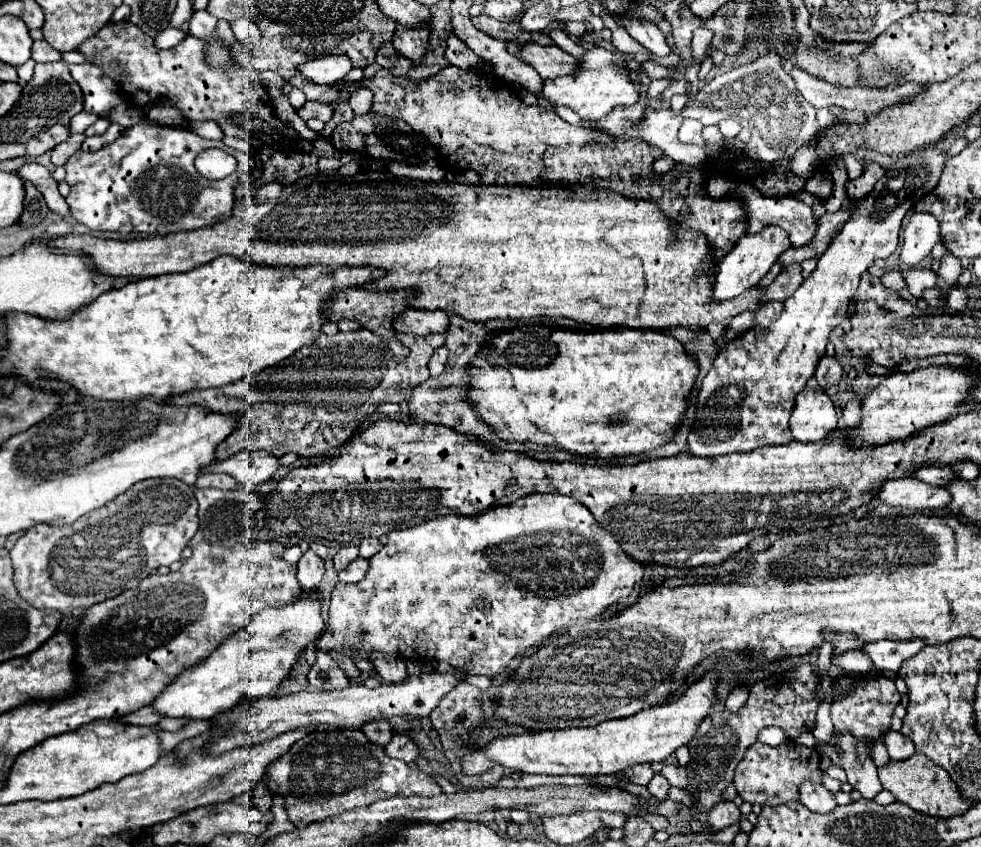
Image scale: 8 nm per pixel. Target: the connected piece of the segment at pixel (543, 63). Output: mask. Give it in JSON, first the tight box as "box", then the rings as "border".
{"box":[516,43,578,79],"border":[[[526,43],[520,47],[520,51],[516,53],[522,61],[530,63],[542,79],[554,79],[560,75],[570,75],[576,71],[578,61],[564,53],[562,49],[558,49],[556,45],[544,47],[537,43]]]}

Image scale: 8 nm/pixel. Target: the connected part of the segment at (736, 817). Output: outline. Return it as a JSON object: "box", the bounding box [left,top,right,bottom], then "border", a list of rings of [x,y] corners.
{"box":[708,802,740,831],"border":[[[719,802],[714,809],[710,809],[708,819],[710,819],[710,827],[720,831],[724,827],[730,827],[730,825],[738,823],[740,821],[740,811],[733,802]]]}

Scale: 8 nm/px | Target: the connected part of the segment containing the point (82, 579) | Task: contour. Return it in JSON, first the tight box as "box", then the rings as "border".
{"box":[10,479,198,609],"border":[[[150,479],[132,485],[128,493],[118,495],[110,505],[80,517],[72,525],[50,527],[34,525],[22,533],[10,551],[14,563],[14,583],[24,601],[36,609],[88,609],[122,591],[134,589],[142,577],[148,577],[160,565],[172,565],[180,559],[182,549],[198,531],[198,503],[192,487],[178,479]]]}

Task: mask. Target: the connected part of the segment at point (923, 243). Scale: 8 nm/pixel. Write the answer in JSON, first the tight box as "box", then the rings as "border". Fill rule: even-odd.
{"box":[900,213,940,267],"border":[[[914,213],[904,229],[904,243],[900,251],[900,261],[908,267],[918,265],[930,255],[932,247],[940,241],[940,225],[934,215]]]}

